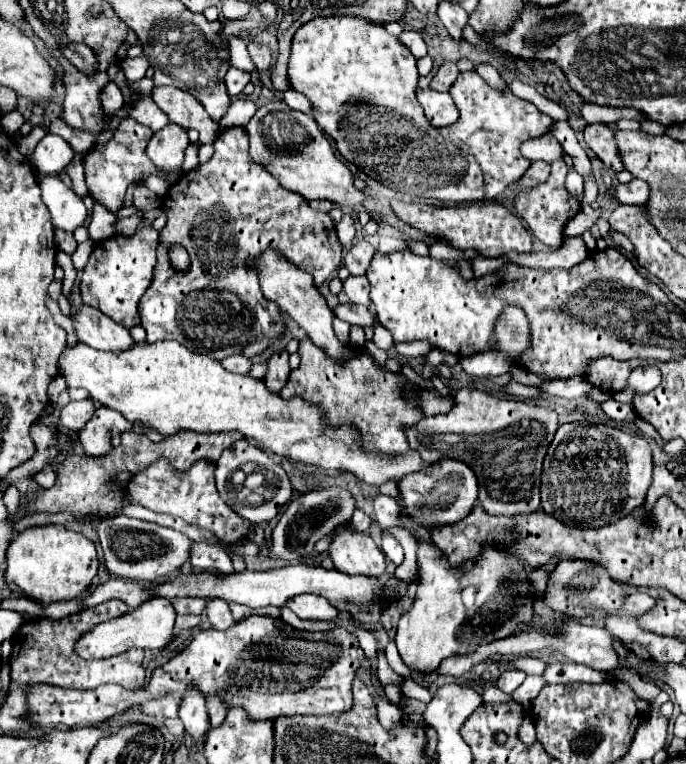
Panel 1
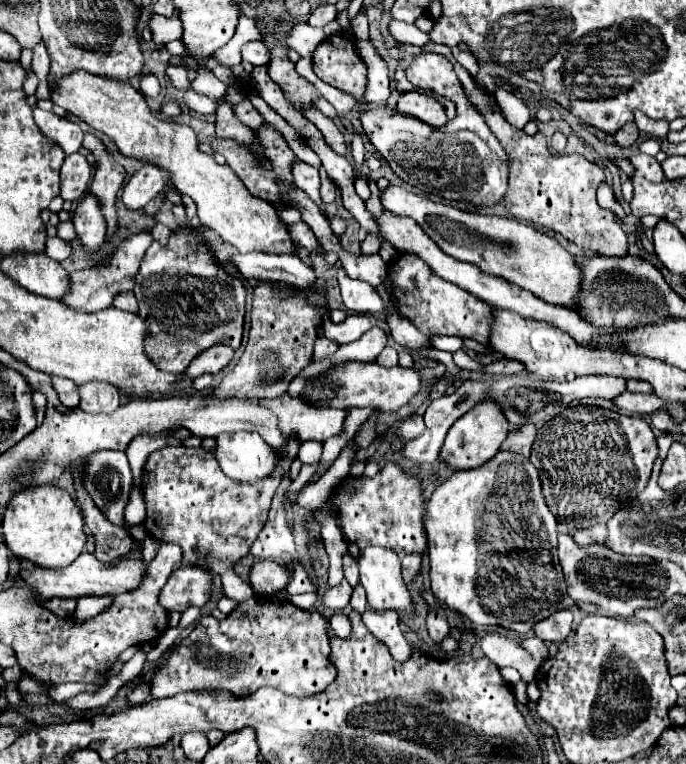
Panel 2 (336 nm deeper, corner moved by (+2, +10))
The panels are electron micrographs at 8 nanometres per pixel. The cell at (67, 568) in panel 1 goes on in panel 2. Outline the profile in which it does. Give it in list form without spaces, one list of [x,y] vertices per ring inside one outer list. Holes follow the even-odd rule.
[[[49,484],[21,490],[9,500],[3,512],[3,536],[5,536],[9,550],[17,558],[25,558],[33,564],[43,564],[43,568],[67,568],[67,564],[71,564],[71,560],[75,560],[75,556],[83,552],[85,538],[87,538],[83,530],[83,516],[81,516],[77,502],[69,496],[67,490],[61,490]]]

